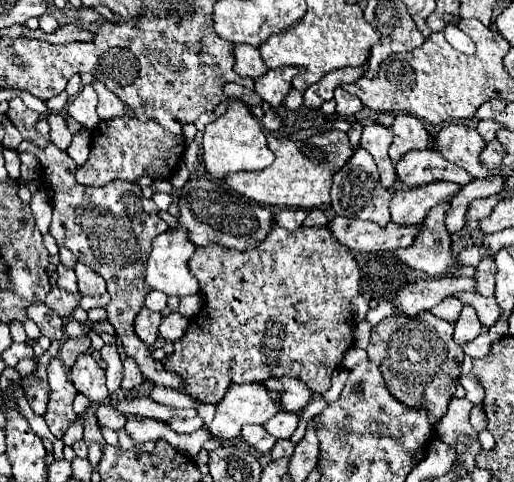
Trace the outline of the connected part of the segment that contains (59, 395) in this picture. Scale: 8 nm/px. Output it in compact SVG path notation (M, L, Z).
M53 357L47 365L47 381L49 381L49 405L43 419L47 421L49 431L57 439L63 439L65 431L69 429L71 423L79 419L79 415L71 407L77 389L73 387L69 373L59 357Z

